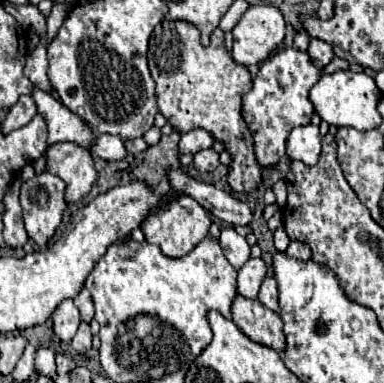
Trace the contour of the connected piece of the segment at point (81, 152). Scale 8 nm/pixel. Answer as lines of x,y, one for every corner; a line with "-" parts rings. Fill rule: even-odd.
59,142
47,148
47,172
59,176
67,184
67,202
81,202
97,180
89,148
73,142

